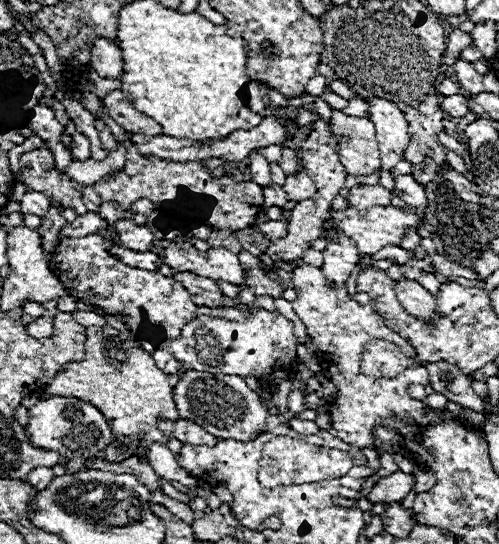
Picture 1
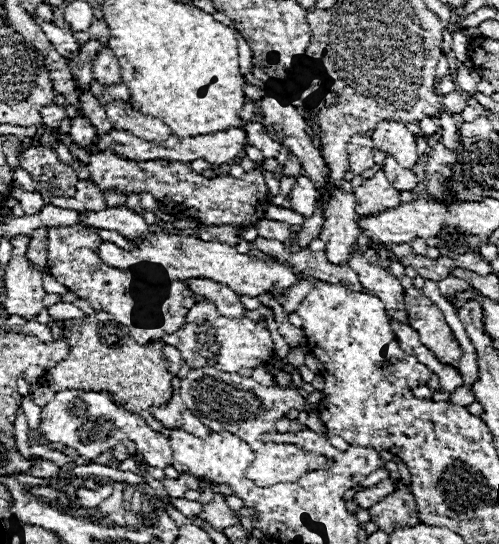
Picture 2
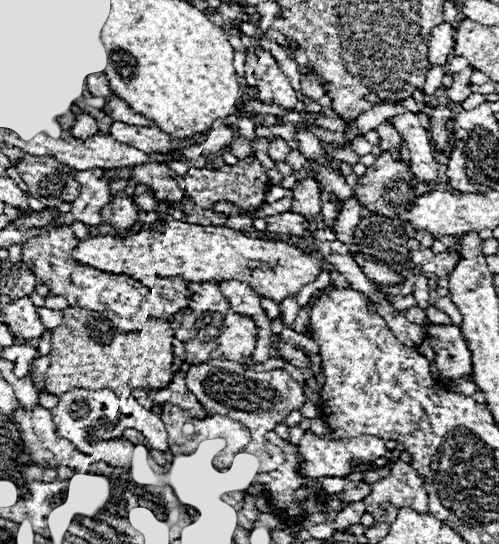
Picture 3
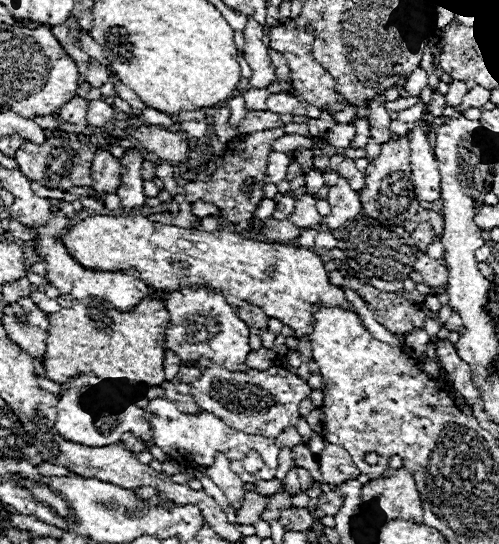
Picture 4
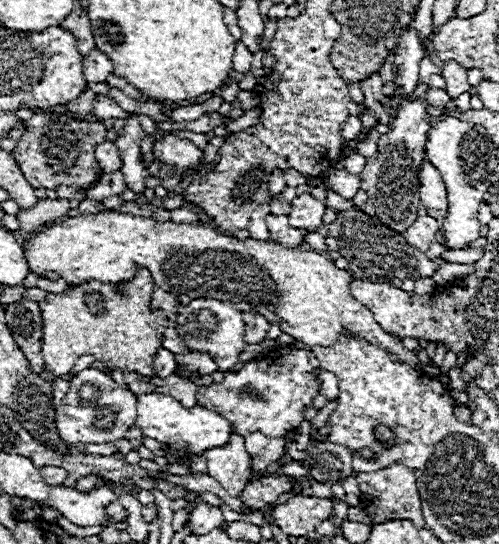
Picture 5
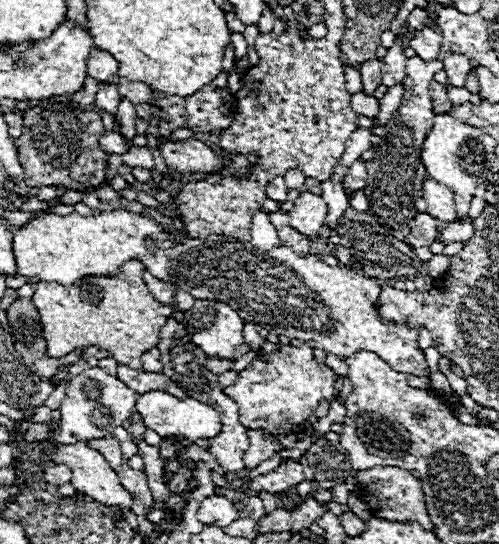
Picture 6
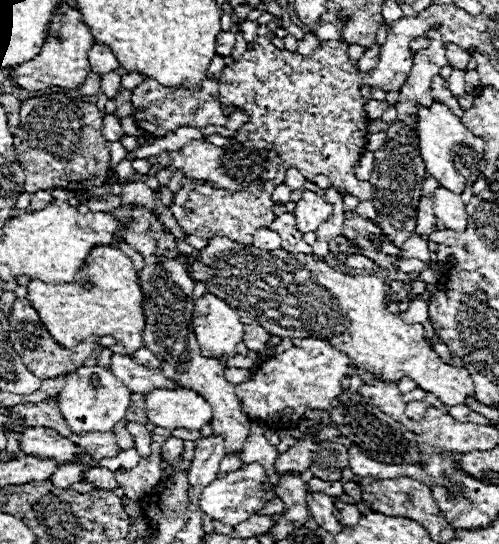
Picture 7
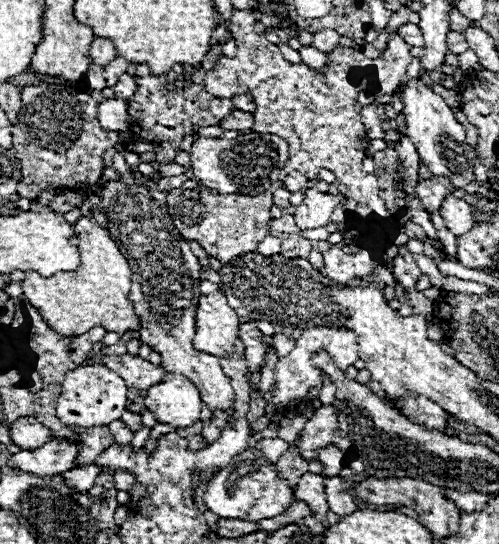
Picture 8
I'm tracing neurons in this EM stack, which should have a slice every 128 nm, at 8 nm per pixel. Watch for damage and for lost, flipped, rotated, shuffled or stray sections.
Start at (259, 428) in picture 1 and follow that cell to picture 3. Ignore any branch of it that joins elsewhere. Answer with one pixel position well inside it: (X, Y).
(261, 400)

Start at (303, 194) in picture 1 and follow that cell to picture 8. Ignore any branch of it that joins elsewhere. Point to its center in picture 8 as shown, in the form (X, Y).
(316, 212)

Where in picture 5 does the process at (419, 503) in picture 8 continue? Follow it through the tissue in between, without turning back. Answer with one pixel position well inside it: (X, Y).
(389, 495)

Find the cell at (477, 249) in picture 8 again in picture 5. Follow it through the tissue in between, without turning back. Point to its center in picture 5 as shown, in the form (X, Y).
(447, 316)

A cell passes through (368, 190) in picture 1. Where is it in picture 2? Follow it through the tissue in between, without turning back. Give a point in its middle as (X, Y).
(376, 196)

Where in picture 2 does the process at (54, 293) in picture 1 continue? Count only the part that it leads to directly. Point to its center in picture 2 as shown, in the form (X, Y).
(25, 291)

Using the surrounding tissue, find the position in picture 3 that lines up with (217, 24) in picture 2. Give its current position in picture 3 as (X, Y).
(214, 31)

